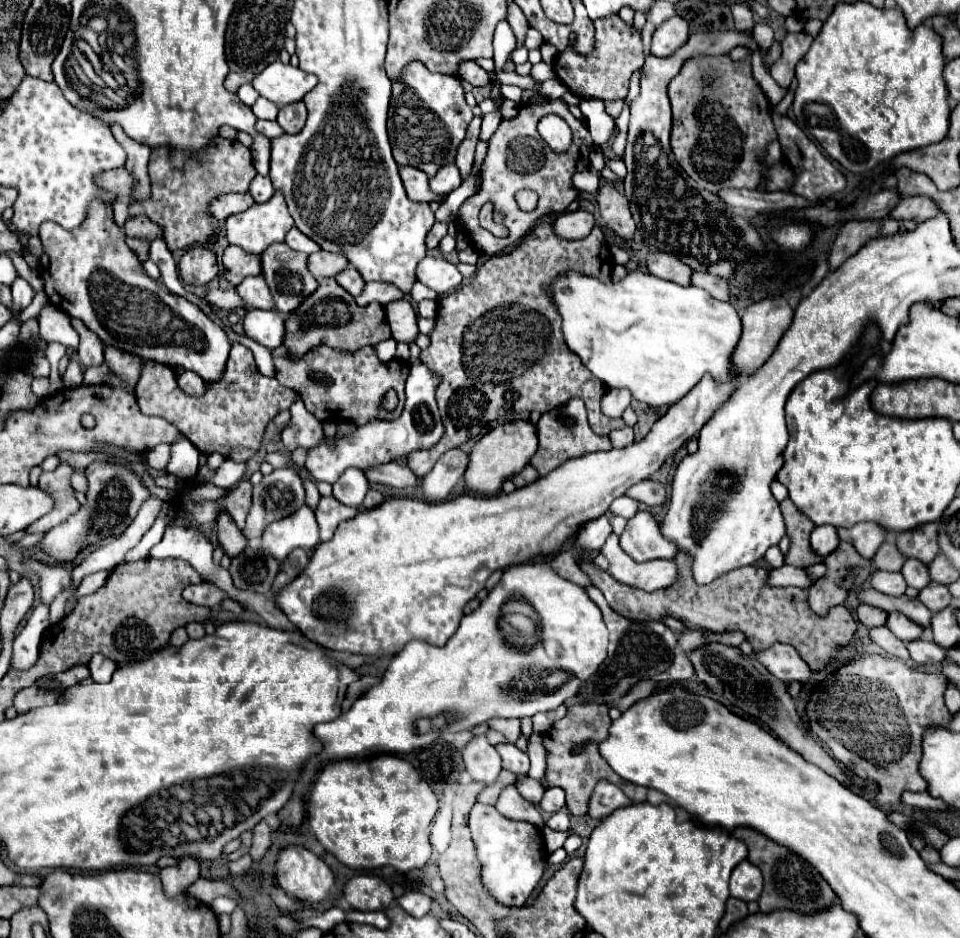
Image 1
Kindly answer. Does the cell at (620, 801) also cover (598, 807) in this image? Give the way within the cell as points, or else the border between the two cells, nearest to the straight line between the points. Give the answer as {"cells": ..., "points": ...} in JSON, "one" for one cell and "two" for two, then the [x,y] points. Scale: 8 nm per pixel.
{"cells":"one","points":[[603,810]]}

